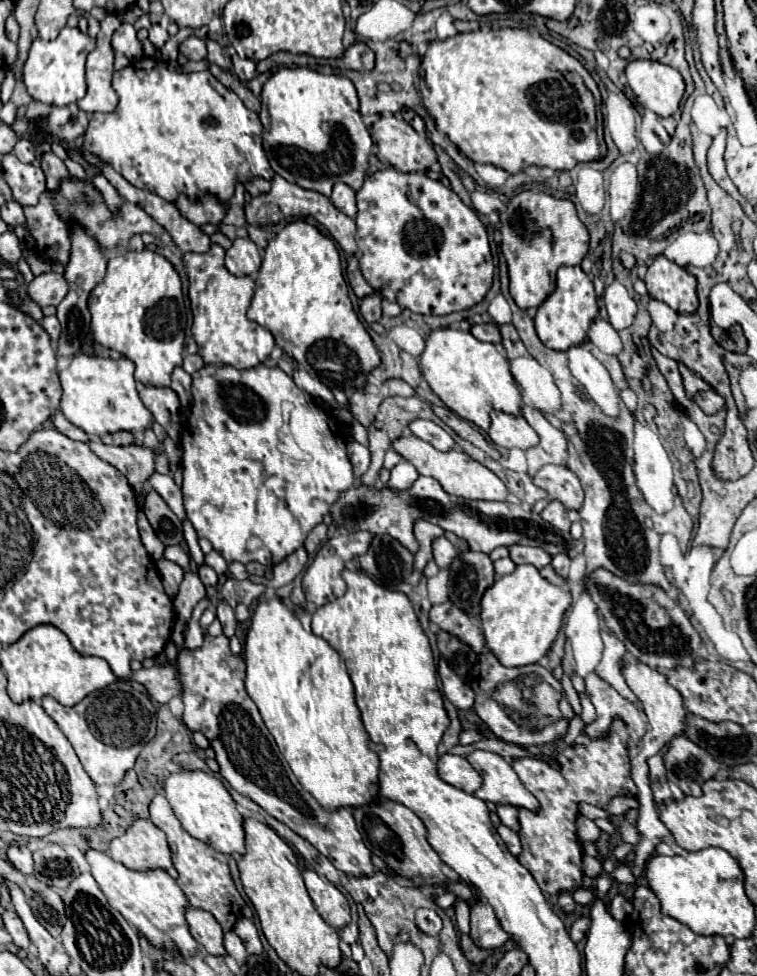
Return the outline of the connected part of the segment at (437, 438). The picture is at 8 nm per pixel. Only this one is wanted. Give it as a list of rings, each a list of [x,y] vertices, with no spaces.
[[[413,420],[413,422],[409,424],[409,430],[411,430],[417,438],[429,442],[433,448],[437,448],[437,450],[441,450],[441,452],[449,452],[449,450],[457,448],[455,440],[453,440],[441,426],[437,426],[435,422],[429,422],[429,420]]]

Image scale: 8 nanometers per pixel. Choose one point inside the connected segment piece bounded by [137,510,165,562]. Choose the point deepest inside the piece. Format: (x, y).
(150, 541)

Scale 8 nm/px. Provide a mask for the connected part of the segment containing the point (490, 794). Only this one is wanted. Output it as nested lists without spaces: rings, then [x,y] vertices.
[[[475,750],[467,756],[467,760],[483,778],[483,786],[475,792],[477,798],[491,804],[525,808],[531,812],[539,810],[537,798],[529,790],[525,790],[511,764],[505,762],[499,754]]]

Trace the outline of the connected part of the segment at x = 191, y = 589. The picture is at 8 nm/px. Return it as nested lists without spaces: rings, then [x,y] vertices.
[[[185,572],[179,594],[175,598],[175,624],[173,624],[173,632],[171,632],[171,642],[177,646],[177,650],[183,650],[191,610],[201,598],[205,598],[203,582],[197,578],[197,574]]]

